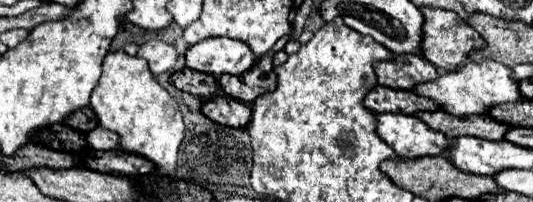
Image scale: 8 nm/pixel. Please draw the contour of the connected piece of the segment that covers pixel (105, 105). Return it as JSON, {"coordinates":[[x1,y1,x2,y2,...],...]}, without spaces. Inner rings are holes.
{"coordinates":[[124,51,108,53,102,65,102,77,92,91,90,107,98,117,98,127,114,131,120,137,118,149,144,155,154,163,158,175,174,177,178,147,184,139,182,113,168,91,148,71,144,59,130,57]]}

